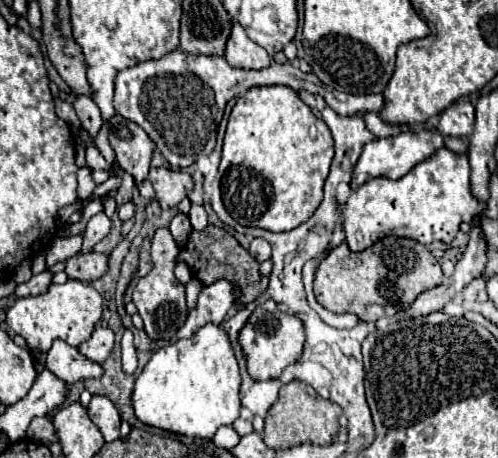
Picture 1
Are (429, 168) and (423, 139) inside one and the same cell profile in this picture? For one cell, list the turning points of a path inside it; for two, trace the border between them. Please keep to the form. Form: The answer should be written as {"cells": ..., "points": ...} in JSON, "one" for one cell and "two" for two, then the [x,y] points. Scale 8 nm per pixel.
{"cells":"two","points":[[391,179],[396,180],[404,177],[410,169],[414,168],[414,165],[417,165],[424,159],[428,159],[438,149],[444,147]]}

